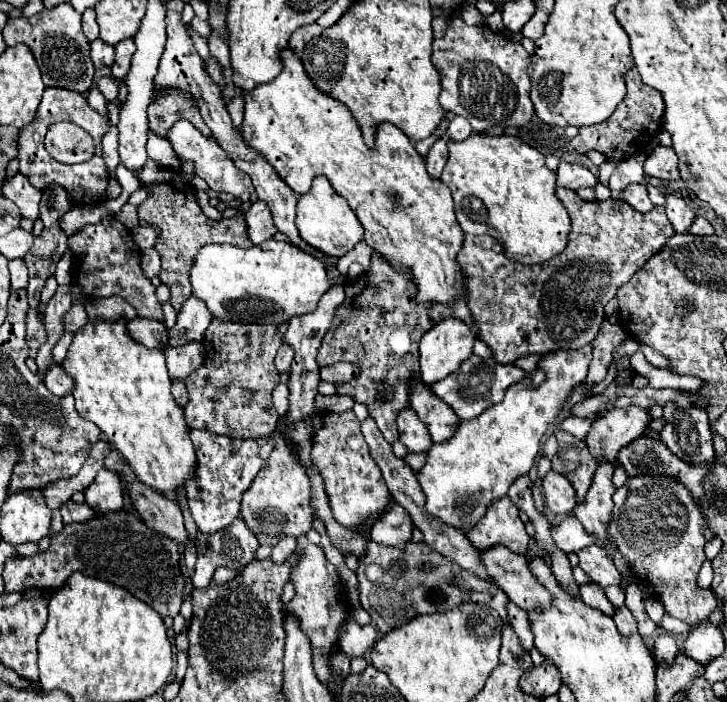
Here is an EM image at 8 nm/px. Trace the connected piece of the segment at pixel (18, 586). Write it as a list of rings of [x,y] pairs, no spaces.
[[[130,513],[130,519],[126,519],[126,515],[104,515],[94,517],[86,523],[74,523],[70,527],[64,527],[62,533],[52,537],[46,553],[36,553],[32,557],[10,557],[4,563],[2,577],[6,593],[20,593],[28,587],[56,591],[72,573],[80,571],[82,575],[124,587],[134,597],[158,611],[162,619],[166,619],[176,617],[184,601],[186,577],[182,575],[182,569],[178,569],[178,565],[178,543],[162,537],[160,533],[154,533],[152,529],[146,529],[146,525],[142,525],[142,521],[134,513]]]

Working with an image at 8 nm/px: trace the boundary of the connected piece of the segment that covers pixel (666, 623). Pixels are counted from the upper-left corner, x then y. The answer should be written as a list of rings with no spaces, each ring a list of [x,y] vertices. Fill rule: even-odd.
[[[664,613],[662,623],[658,625],[658,629],[666,631],[666,633],[670,633],[670,635],[682,635],[682,637],[684,637],[684,635],[690,631],[690,627],[688,627],[684,621],[678,621],[678,619],[670,617],[668,613]]]

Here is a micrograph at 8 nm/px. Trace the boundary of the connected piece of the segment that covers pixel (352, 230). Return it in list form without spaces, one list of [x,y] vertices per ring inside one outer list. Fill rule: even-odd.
[[[316,177],[312,181],[312,189],[298,197],[296,205],[296,227],[300,231],[300,237],[314,247],[316,251],[330,255],[330,257],[342,257],[346,255],[360,239],[362,239],[362,225],[358,225],[358,219],[354,217],[354,211],[346,205],[346,199],[342,199],[332,185],[326,181],[326,177]]]

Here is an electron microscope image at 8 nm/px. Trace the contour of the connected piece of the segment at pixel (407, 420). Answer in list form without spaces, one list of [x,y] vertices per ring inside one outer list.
[[[412,407],[402,409],[402,413],[398,413],[396,423],[398,423],[400,441],[404,443],[404,447],[410,453],[426,453],[432,447],[430,433],[428,433],[426,425],[422,425],[422,421],[418,421],[418,415],[414,413]]]

